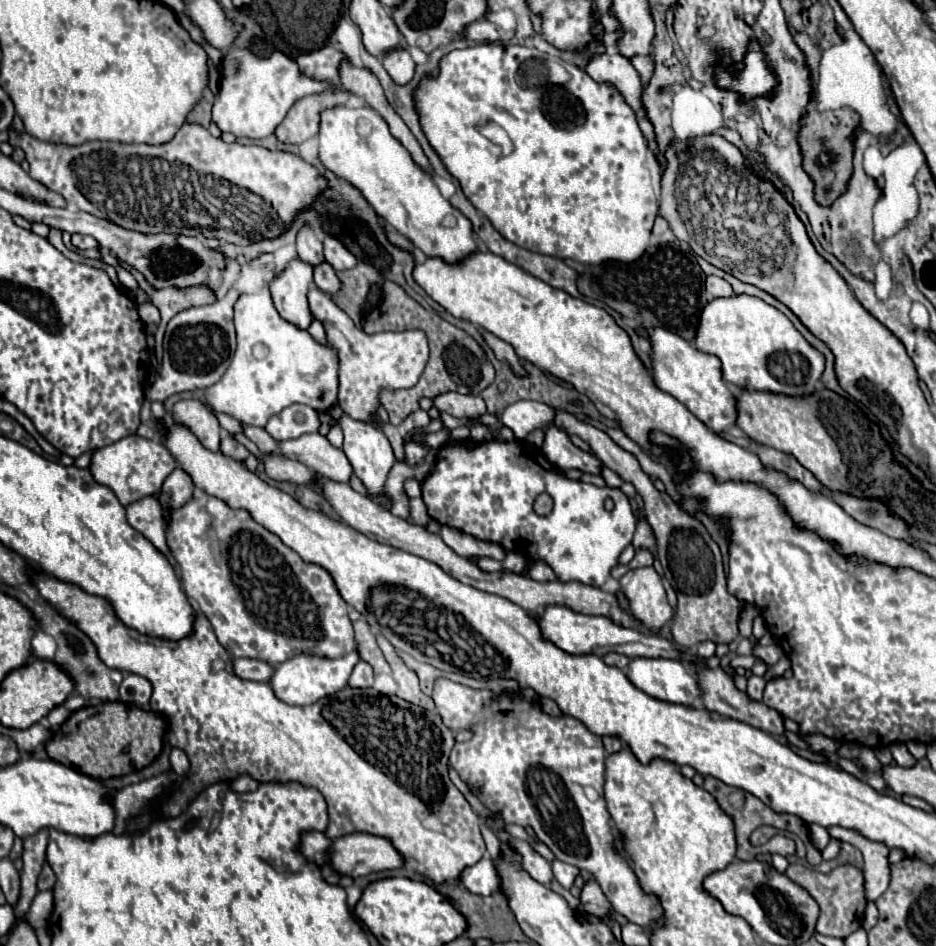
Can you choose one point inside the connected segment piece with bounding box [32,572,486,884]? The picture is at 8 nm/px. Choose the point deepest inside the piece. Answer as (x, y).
(228, 727)

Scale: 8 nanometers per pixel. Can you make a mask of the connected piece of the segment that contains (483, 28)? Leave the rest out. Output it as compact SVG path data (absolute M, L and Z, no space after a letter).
M486 18L484 20L478 20L474 24L470 24L466 30L464 30L464 36L466 38L472 38L476 42L502 42L502 36L504 32L500 32L492 22L488 22Z

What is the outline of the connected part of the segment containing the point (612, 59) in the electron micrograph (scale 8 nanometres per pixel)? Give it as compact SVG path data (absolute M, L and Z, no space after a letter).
M596 54L588 66L584 68L594 80L598 82L608 82L612 84L622 98L626 100L626 104L636 112L640 130L648 142L648 148L652 150L654 156L658 156L658 144L656 144L656 134L654 134L654 126L650 124L648 116L646 116L646 108L642 108L642 80L638 76L638 72L634 70L634 66L630 64L628 58L616 54L616 56L608 56L608 54Z

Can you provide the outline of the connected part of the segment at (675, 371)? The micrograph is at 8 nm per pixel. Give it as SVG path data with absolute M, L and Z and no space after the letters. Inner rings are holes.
M654 328L650 344L652 344L652 364L654 364L652 376L660 390L672 394L714 432L726 432L736 426L736 416L738 416L736 396L722 380L722 364L716 356L700 352L690 342L682 340L680 336L674 336L674 332L666 332L664 328Z

